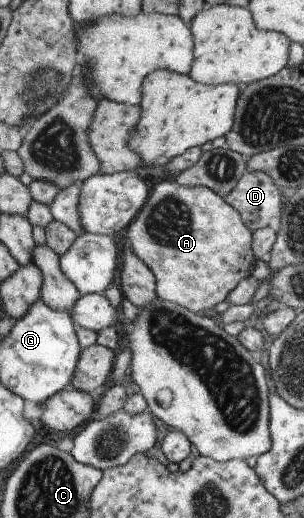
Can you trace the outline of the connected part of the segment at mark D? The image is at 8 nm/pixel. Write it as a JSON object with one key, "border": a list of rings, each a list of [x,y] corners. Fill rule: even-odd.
{"border":[[[245,172],[223,199],[238,211],[244,225],[258,230],[267,227],[271,217],[280,217],[283,203],[278,190],[266,173]]]}

